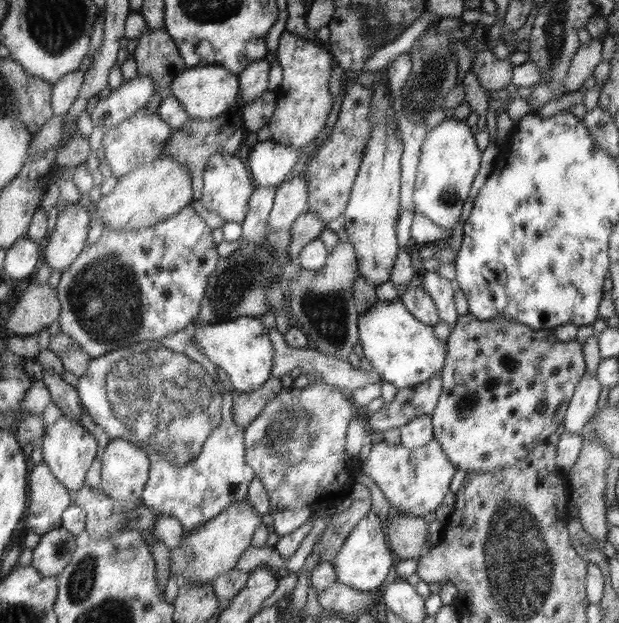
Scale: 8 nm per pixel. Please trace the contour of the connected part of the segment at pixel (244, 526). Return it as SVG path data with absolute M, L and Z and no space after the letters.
M247 499L233 504L202 526L185 531L183 543L170 549L170 570L176 574L177 584L211 584L219 574L235 568L239 558L254 545L252 537L261 522L261 516L254 512Z

